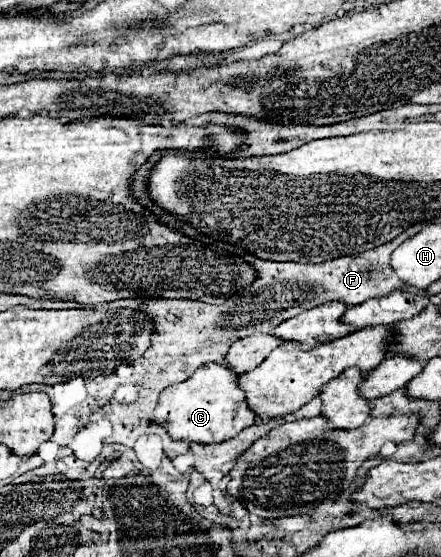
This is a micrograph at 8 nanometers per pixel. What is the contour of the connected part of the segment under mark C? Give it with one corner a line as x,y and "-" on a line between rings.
206,363
182,383
170,385
160,393
152,421
162,425
176,441
190,443
220,443
236,437
242,429
254,425
256,415
248,409
246,397
238,387
238,377
228,367

